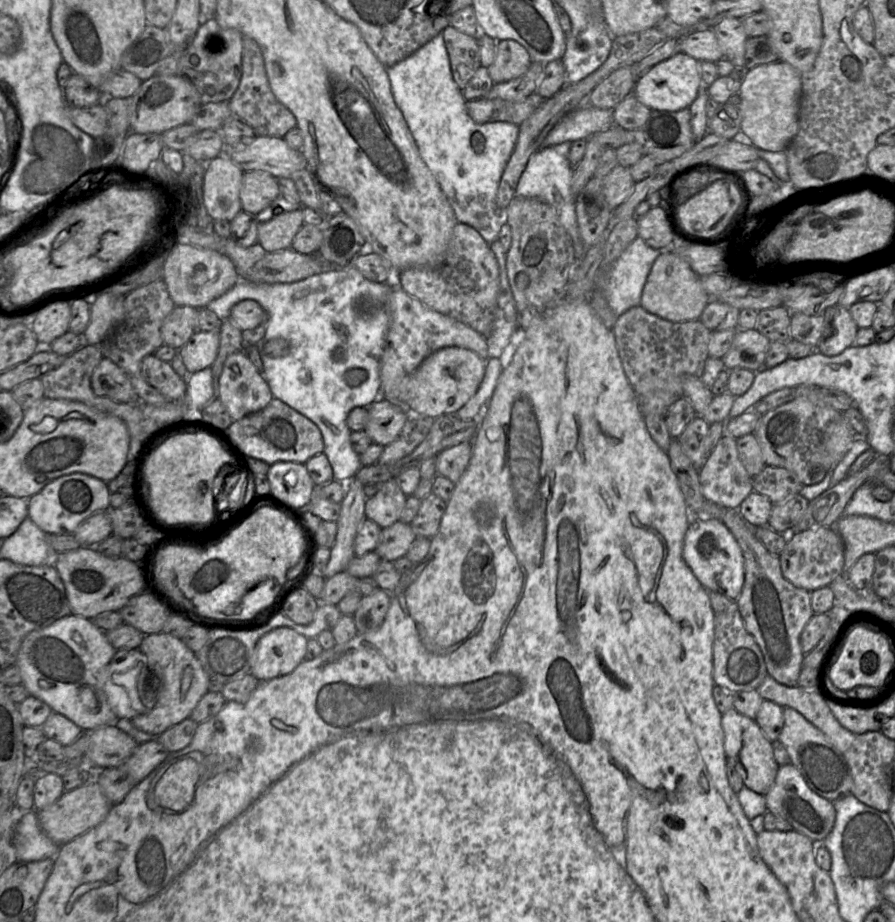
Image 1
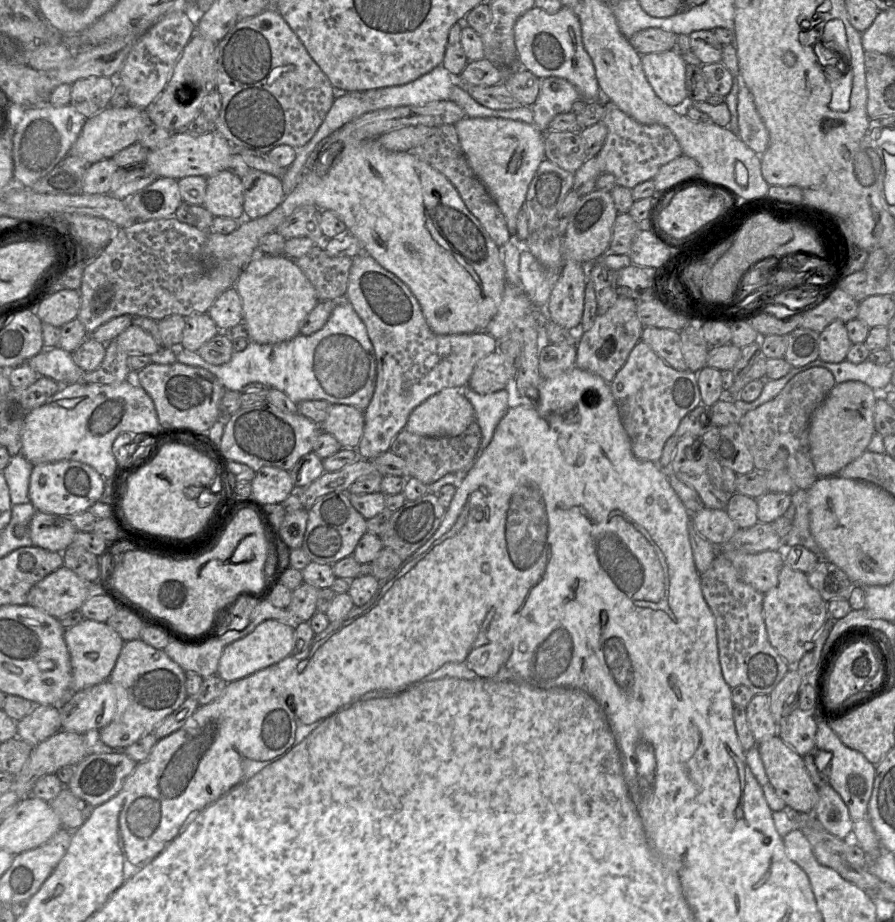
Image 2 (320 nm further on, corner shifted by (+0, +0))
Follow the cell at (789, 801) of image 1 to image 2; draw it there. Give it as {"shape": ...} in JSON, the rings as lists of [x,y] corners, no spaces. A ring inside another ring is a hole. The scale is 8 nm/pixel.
{"shape":[[[829,784],[818,787],[818,801],[813,813],[826,831],[840,839],[849,839],[853,822],[848,807]]]}

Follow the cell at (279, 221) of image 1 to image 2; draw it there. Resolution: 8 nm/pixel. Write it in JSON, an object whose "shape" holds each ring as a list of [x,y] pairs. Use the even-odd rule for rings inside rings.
{"shape":[[[251,169],[241,180],[244,216],[251,220],[271,213],[285,198],[280,177]]]}

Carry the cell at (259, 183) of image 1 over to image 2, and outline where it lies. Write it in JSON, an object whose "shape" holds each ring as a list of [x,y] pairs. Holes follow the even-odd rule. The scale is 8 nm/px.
{"shape":[[[223,170],[207,178],[203,202],[214,217],[226,217],[241,222],[244,219],[244,194],[240,177]]]}

